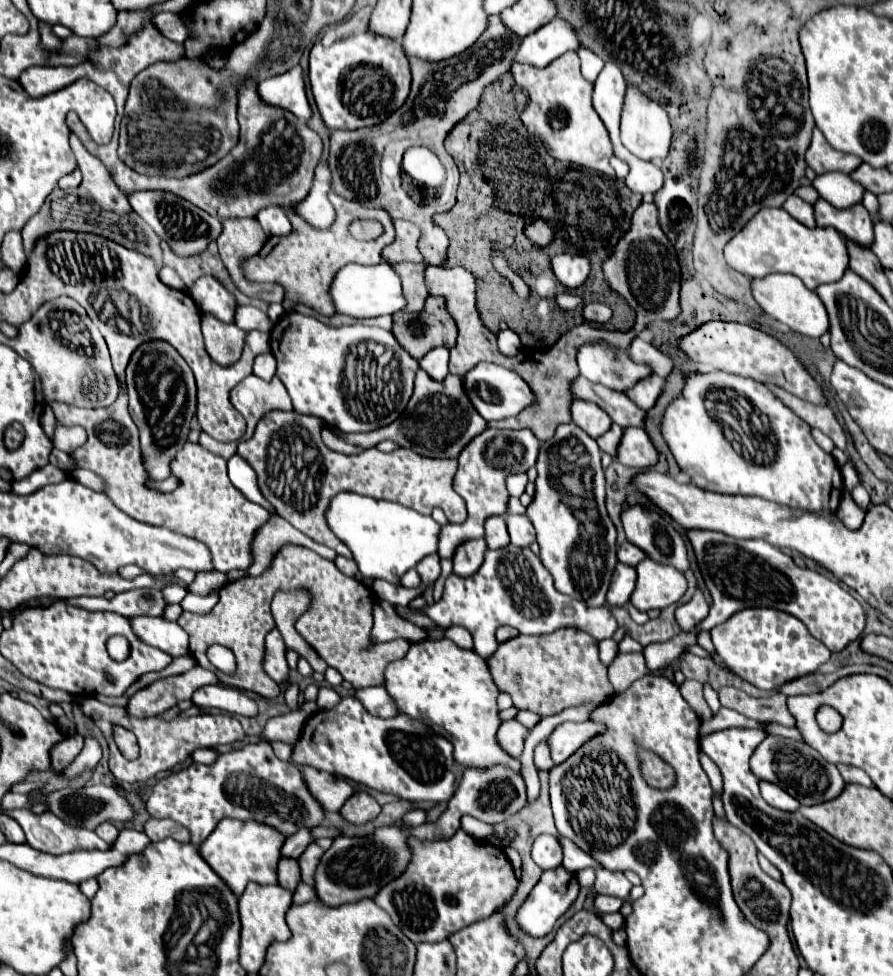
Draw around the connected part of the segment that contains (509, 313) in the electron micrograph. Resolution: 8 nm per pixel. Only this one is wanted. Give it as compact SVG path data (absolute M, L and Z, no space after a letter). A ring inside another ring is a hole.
M504 79L492 83L484 91L478 109L468 113L468 117L456 125L446 141L448 153L460 167L456 205L448 213L434 217L434 223L440 225L450 237L446 267L474 267L478 283L478 311L484 325L492 333L496 333L500 323L506 321L506 325L520 335L524 347L534 347L538 339L544 339L546 347L552 347L562 333L582 323L582 307L574 313L552 309L550 315L542 315L538 311L542 299L532 297L530 301L522 301L510 289L510 281L494 271L490 265L490 253L494 249L502 249L514 273L518 273L526 283L528 279L534 281L538 275L548 271L550 257L556 253L582 255L590 261L590 275L578 289L574 289L574 293L582 295L586 303L598 301L612 307L614 315L604 325L606 329L632 329L636 313L620 293L610 289L602 275L602 263L612 255L618 239L630 229L632 213L642 203L642 195L632 193L618 177L606 177L592 169L554 159L542 141L526 131L516 109L508 111L508 107L500 107L504 93L502 81ZM536 219L546 219L556 229L552 245L536 247L522 233L524 227Z

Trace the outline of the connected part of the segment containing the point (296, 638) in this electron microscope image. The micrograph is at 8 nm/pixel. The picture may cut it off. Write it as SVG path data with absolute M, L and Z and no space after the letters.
M304 589L278 591L272 599L272 615L274 615L278 631L284 637L286 647L294 649L298 655L306 657L314 671L324 673L328 665L324 665L324 659L296 631L296 621L302 613L306 613L310 609L310 603L312 603L312 595L306 593Z

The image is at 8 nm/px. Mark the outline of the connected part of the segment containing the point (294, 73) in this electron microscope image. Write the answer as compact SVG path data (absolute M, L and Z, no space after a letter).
M300 65L292 67L282 75L264 79L260 83L260 97L264 97L264 101L272 105L280 105L282 109L292 111L302 121L308 121L312 117Z

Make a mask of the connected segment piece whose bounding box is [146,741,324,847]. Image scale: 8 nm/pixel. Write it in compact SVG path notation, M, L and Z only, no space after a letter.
M266 741L248 745L242 751L224 753L212 765L192 763L190 767L158 781L146 801L146 809L154 819L168 817L184 825L196 847L224 817L268 823L286 837L302 827L318 827L324 817L324 811L316 805L314 797L310 797L296 765L280 761Z

